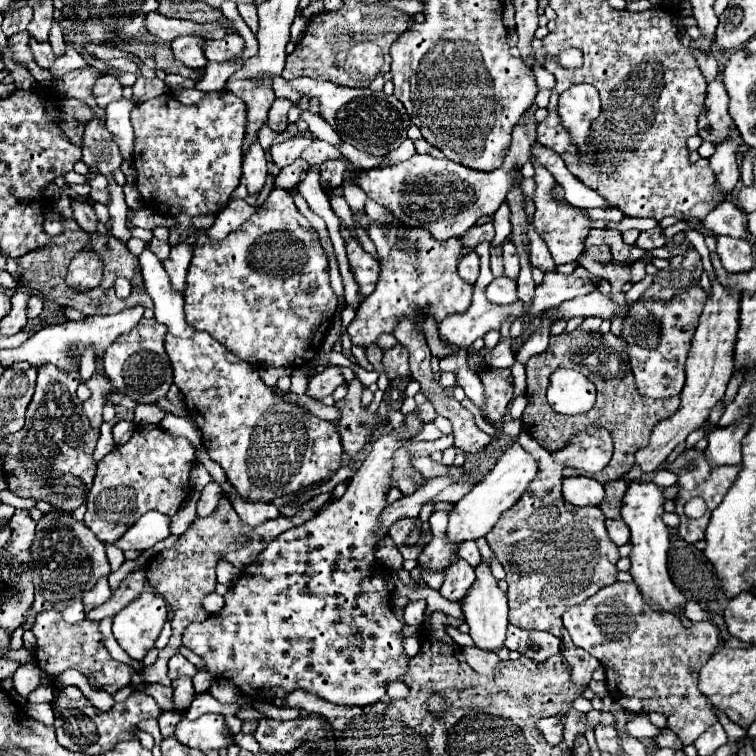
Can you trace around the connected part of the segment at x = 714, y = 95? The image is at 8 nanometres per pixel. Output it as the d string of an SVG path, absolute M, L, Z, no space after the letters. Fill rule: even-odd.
M714 79L708 85L704 109L698 119L698 135L716 145L716 141L724 141L724 137L728 137L728 129L734 129L734 123L728 115L728 93L722 81Z

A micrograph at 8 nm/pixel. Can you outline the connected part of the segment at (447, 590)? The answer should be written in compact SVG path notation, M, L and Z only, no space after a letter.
M460 559L458 563L450 565L444 573L446 579L444 585L440 587L440 595L448 601L460 601L474 583L474 569Z

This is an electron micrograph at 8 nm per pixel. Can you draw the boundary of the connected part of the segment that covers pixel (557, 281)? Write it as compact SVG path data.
M548 273L544 277L544 283L536 287L536 295L534 295L534 303L530 307L530 313L536 315L540 311L546 309L554 309L556 305L576 299L580 295L588 295L592 293L592 289L598 289L598 285L606 281L602 277L576 277L572 275L562 275L562 273Z

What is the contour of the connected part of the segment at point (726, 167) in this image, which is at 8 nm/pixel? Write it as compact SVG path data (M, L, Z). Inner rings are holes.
M730 137L728 141L716 145L716 153L708 159L710 169L716 173L716 183L724 193L730 193L738 179L740 179L740 169L738 169L738 157L736 157L736 145L740 137Z

